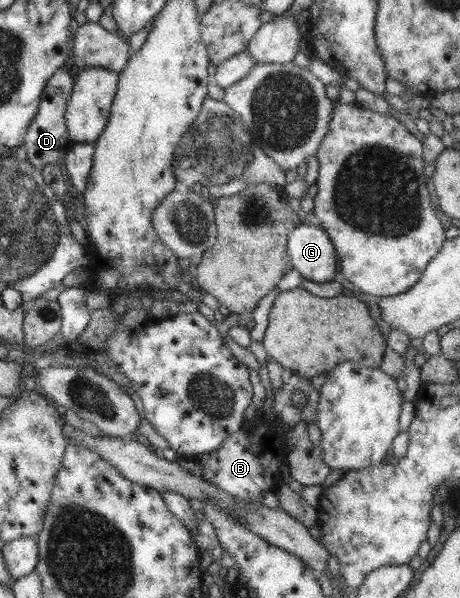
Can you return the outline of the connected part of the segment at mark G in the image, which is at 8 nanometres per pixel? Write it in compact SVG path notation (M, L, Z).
M301 223L287 236L287 254L293 268L312 282L334 281L339 266L332 240L319 226Z

